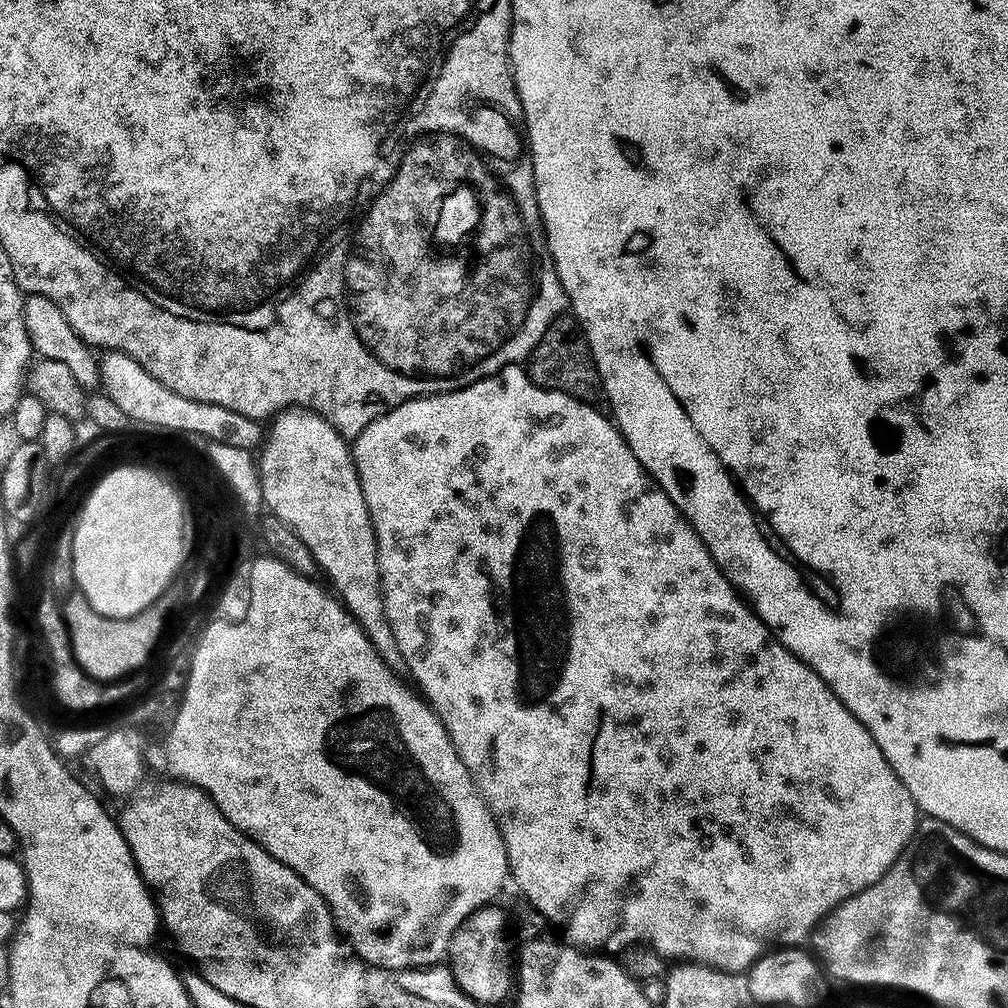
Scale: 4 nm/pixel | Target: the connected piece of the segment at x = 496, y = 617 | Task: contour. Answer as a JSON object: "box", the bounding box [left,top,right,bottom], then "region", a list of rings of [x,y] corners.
{"box":[350,364,918,974],"region":[[[507,364],[493,376],[482,378],[465,388],[440,392],[436,396],[417,396],[414,400],[402,402],[397,408],[374,418],[354,437],[350,451],[376,535],[380,588],[384,591],[386,618],[390,622],[390,630],[394,630],[398,650],[408,667],[407,675],[416,679],[415,687],[440,715],[448,737],[452,739],[452,745],[467,766],[468,773],[472,775],[476,789],[488,803],[492,817],[496,819],[500,837],[506,846],[511,883],[514,882],[520,887],[521,894],[550,923],[560,924],[564,931],[563,939],[567,943],[581,950],[595,950],[600,954],[620,954],[625,950],[643,946],[672,962],[708,964],[722,971],[744,974],[769,950],[803,945],[803,940],[808,935],[809,939],[839,904],[881,880],[890,870],[890,866],[894,866],[896,859],[904,853],[904,847],[912,841],[918,823],[918,809],[910,790],[906,790],[898,774],[894,774],[892,763],[882,754],[878,742],[874,742],[866,726],[862,726],[862,722],[858,722],[858,718],[854,718],[854,714],[850,714],[846,706],[842,706],[830,686],[826,686],[826,682],[822,682],[822,678],[818,678],[818,674],[814,674],[810,666],[806,666],[790,650],[783,648],[779,640],[768,631],[760,617],[742,599],[741,593],[724,577],[724,571],[714,562],[702,538],[698,538],[695,530],[688,525],[688,519],[652,481],[638,458],[634,458],[619,428],[605,413],[604,417],[598,409],[592,407],[596,406],[561,392],[550,392],[547,388],[538,387],[529,380],[527,371],[520,364]]]}

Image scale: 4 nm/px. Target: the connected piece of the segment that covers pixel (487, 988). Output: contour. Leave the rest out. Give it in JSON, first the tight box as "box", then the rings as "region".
{"box":[448,904,516,1006],"region":[[[498,904],[484,905],[468,916],[452,940],[448,960],[460,989],[480,1006],[498,1004],[507,998],[516,980],[516,960],[508,930],[508,916]]]}

